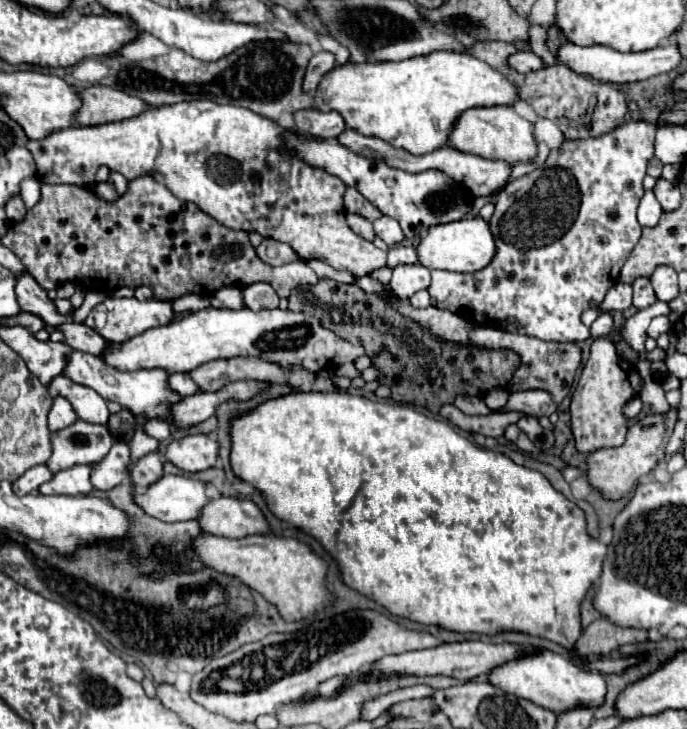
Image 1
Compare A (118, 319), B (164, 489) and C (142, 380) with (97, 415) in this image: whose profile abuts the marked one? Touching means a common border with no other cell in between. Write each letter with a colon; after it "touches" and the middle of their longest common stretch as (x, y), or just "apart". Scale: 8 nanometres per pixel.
A: apart
B: apart
C: touches (85, 385)

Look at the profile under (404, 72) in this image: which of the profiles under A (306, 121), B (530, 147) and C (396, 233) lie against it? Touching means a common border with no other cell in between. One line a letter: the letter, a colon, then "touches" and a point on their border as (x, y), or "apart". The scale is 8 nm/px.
A: touches (334, 111)
B: touches (469, 109)
C: apart

